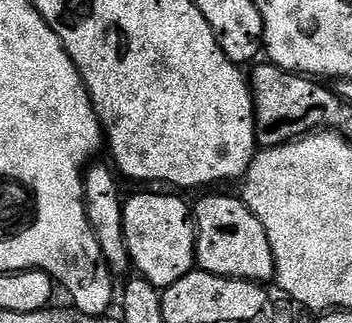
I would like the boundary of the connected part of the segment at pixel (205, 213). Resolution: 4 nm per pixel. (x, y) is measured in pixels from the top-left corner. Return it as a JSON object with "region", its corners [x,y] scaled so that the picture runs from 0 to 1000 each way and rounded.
{"region":[[[591,594],[568,628],[551,638],[551,684],[557,693],[557,824],[571,836],[597,842],[608,854],[631,854],[634,861],[693,861],[705,873],[733,873],[761,879],[781,864],[784,820],[778,817],[778,780],[767,768],[767,743],[756,743],[756,706],[744,706],[744,693],[733,693],[733,669],[722,669],[722,656],[710,656],[710,644],[693,628],[690,610],[670,607],[656,613],[648,601],[602,601],[614,594]]]}

